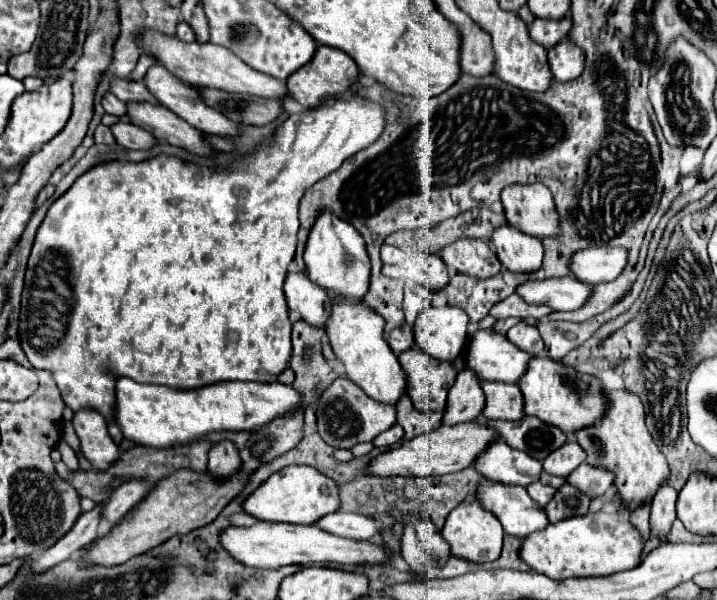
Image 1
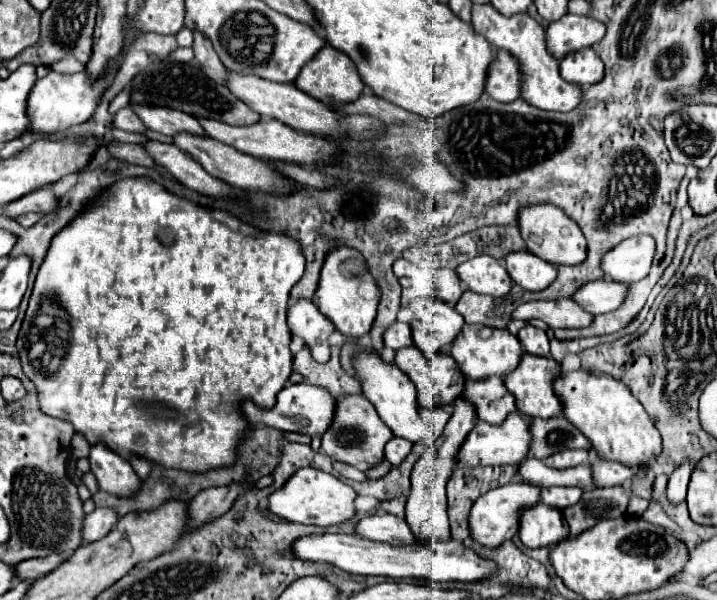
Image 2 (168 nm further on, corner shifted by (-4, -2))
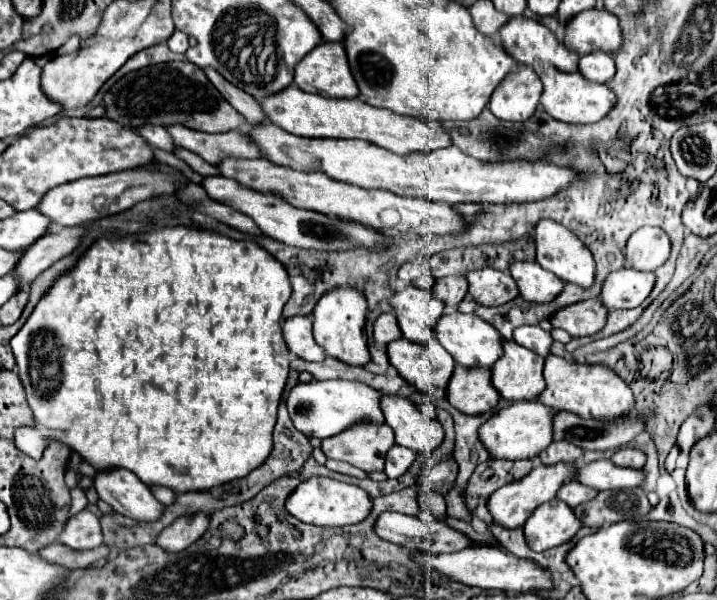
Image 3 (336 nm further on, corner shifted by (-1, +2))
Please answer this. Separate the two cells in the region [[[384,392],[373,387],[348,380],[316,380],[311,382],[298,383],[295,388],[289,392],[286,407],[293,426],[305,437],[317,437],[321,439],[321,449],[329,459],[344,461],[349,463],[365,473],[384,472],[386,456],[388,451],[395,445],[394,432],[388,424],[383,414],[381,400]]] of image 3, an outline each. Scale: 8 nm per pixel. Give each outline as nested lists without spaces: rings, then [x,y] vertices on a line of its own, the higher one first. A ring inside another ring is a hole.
[[[316,380],[298,383],[289,392],[286,407],[293,426],[305,437],[328,439],[360,424],[386,424],[381,400],[384,392],[373,387],[348,380]]]
[[[360,424],[322,440],[320,448],[327,458],[344,461],[369,474],[384,472],[386,456],[395,444],[388,424]]]

